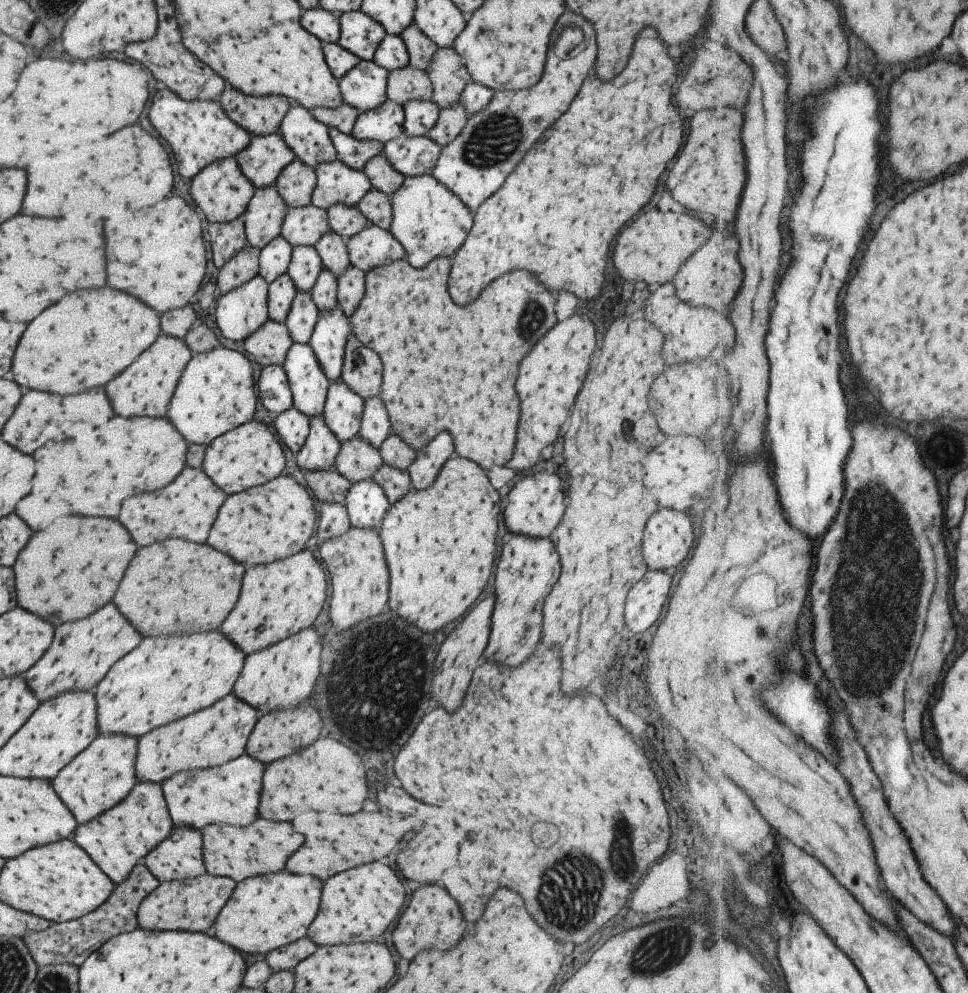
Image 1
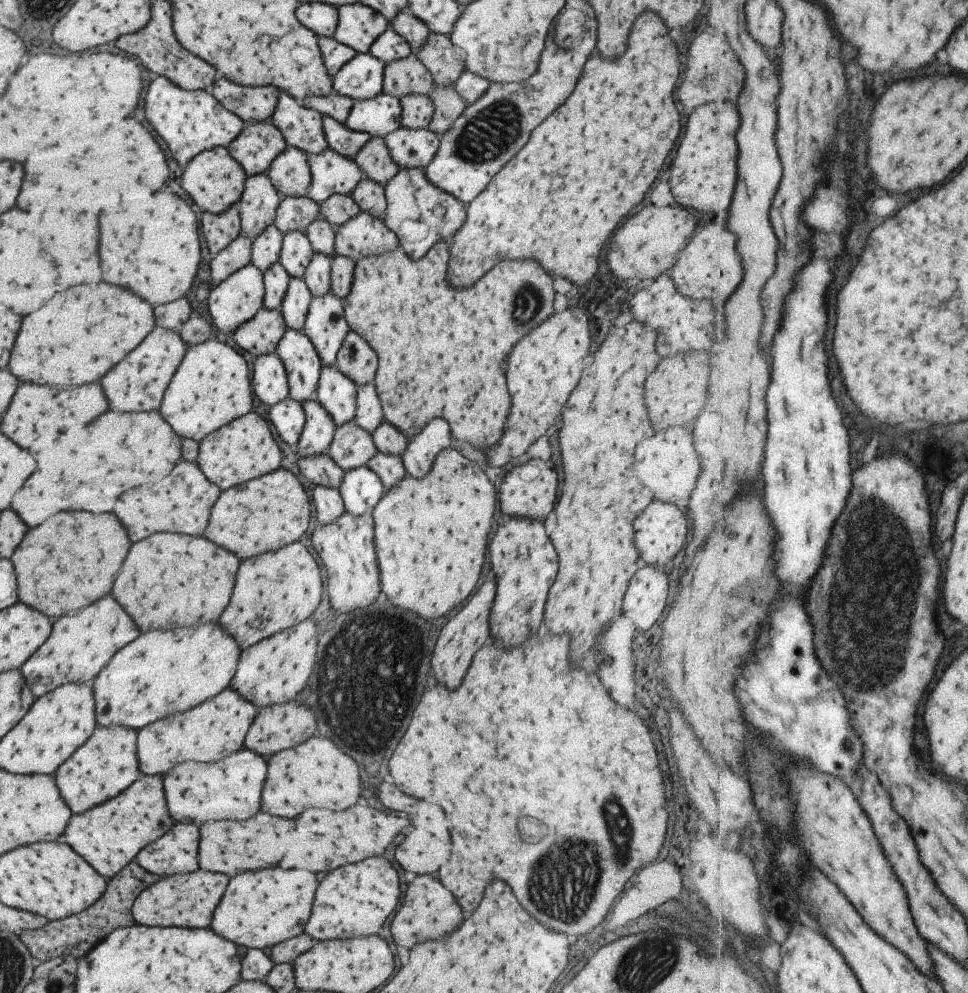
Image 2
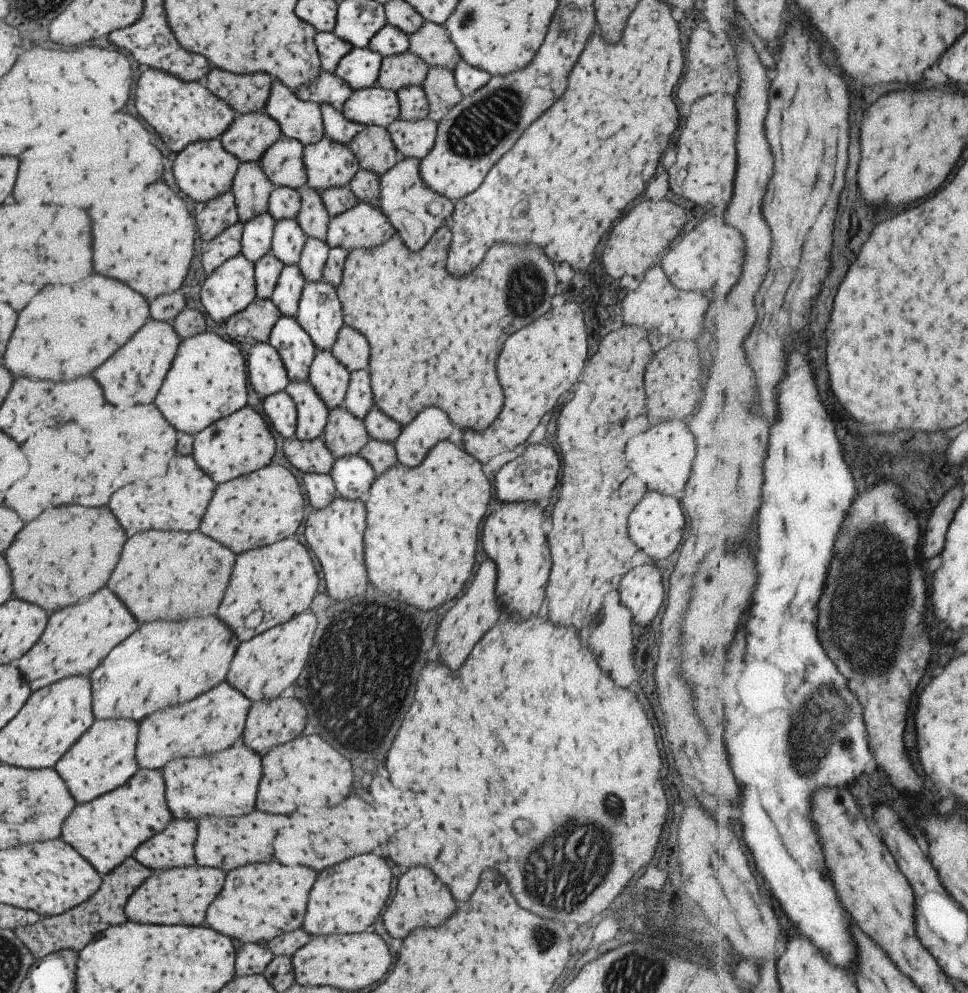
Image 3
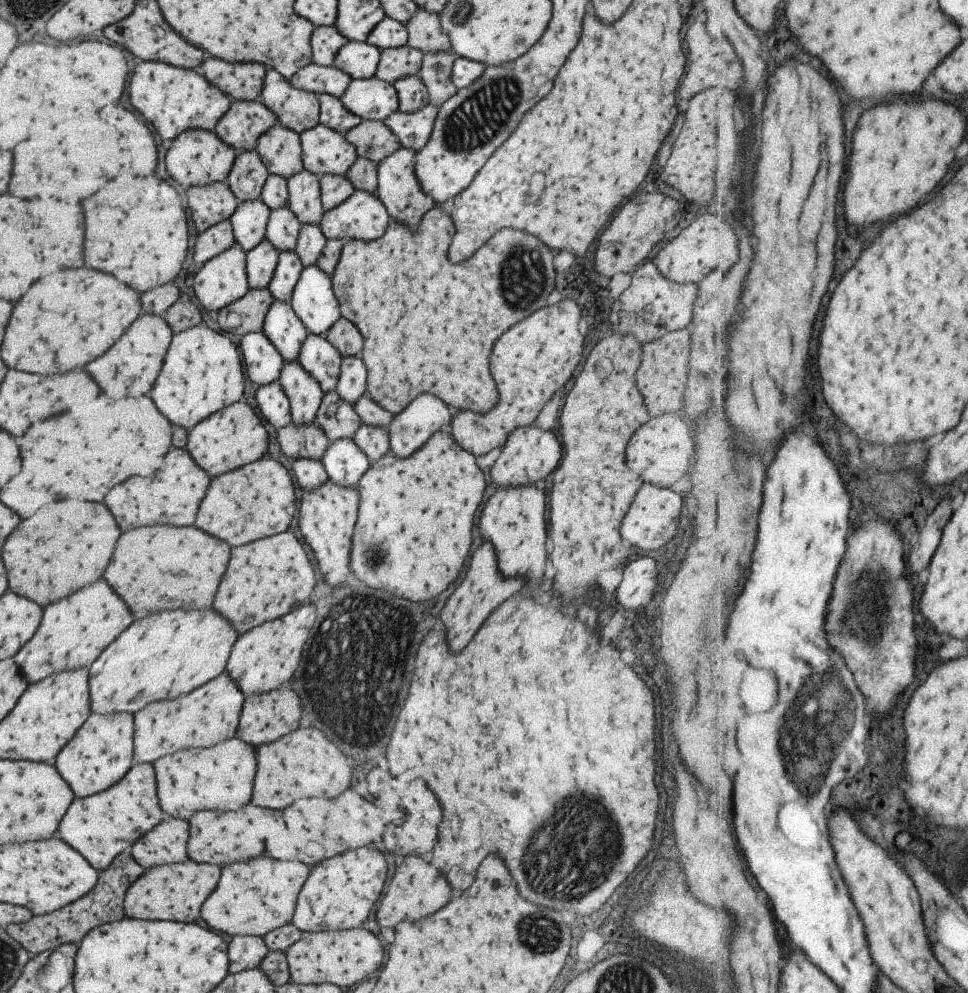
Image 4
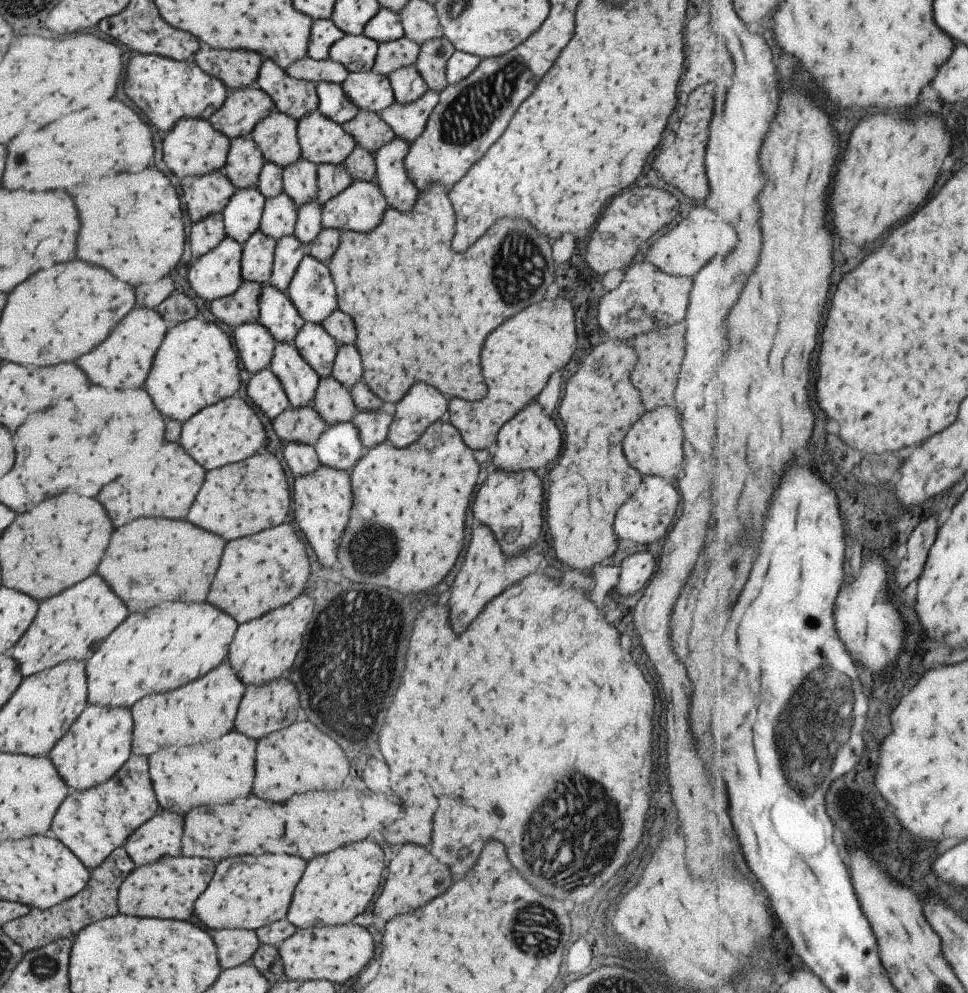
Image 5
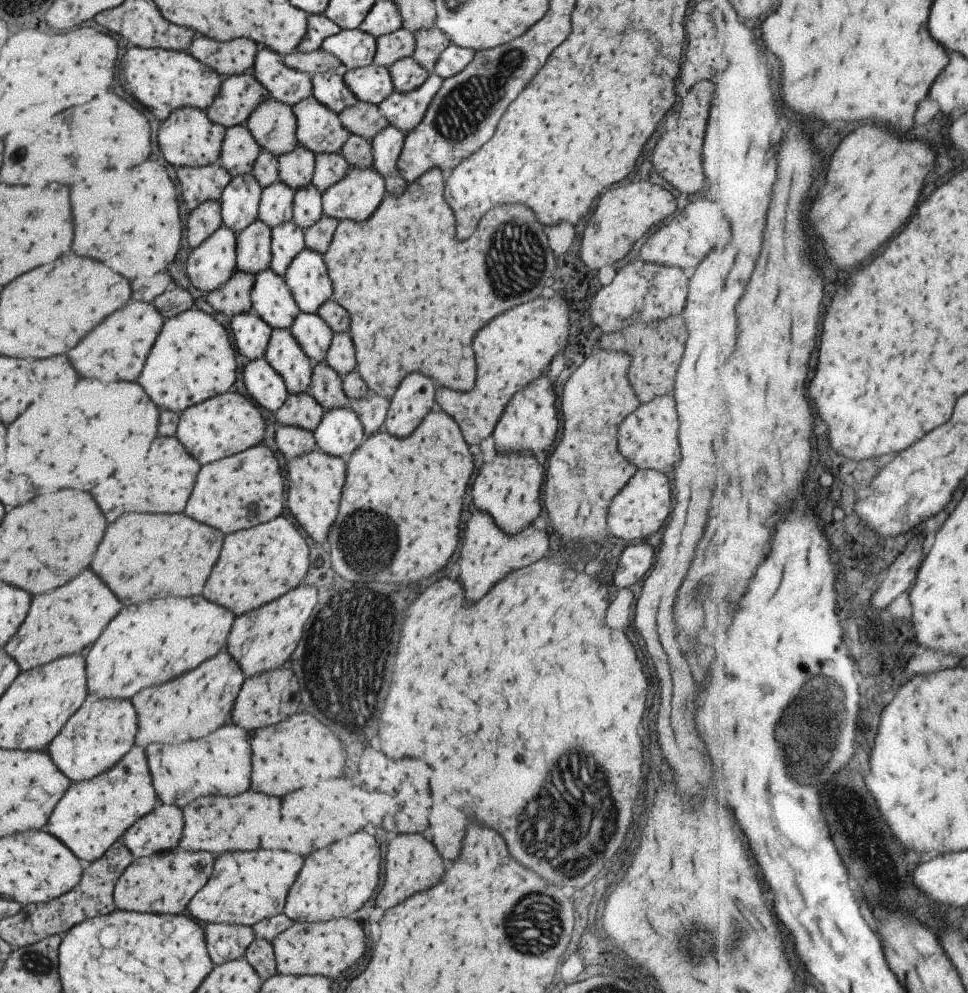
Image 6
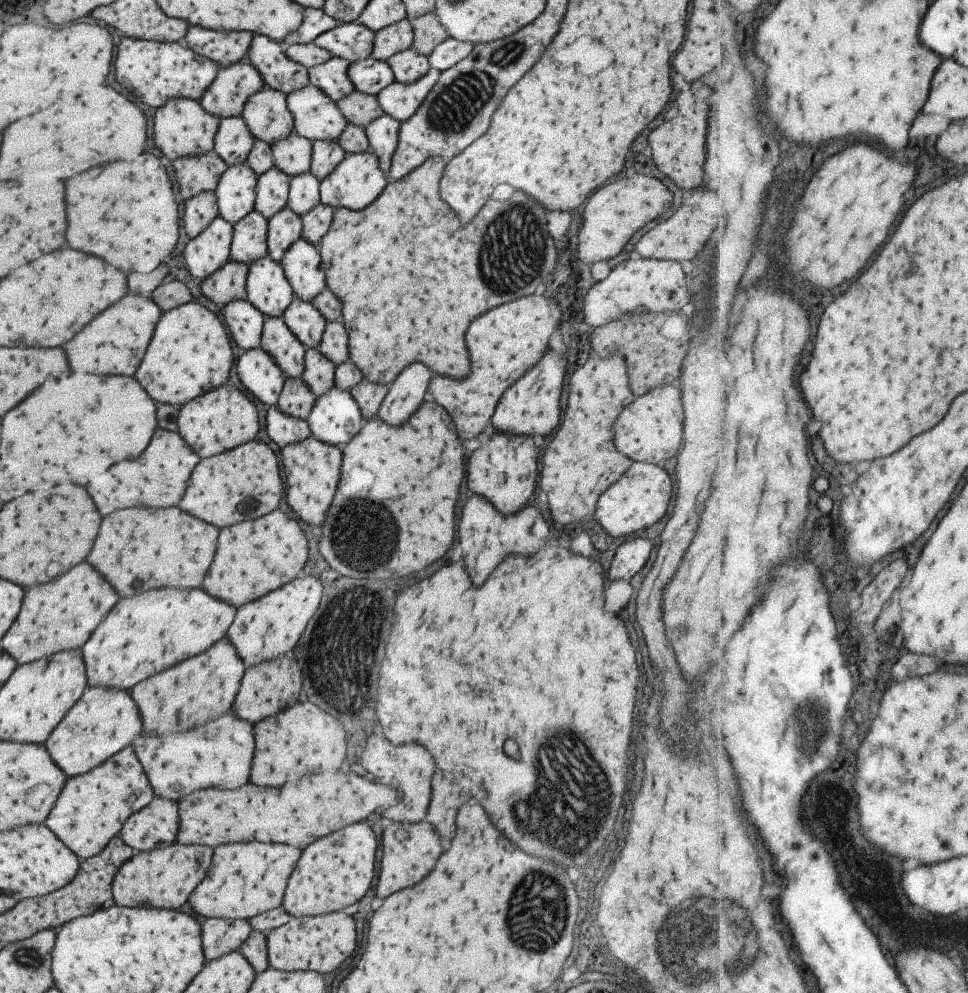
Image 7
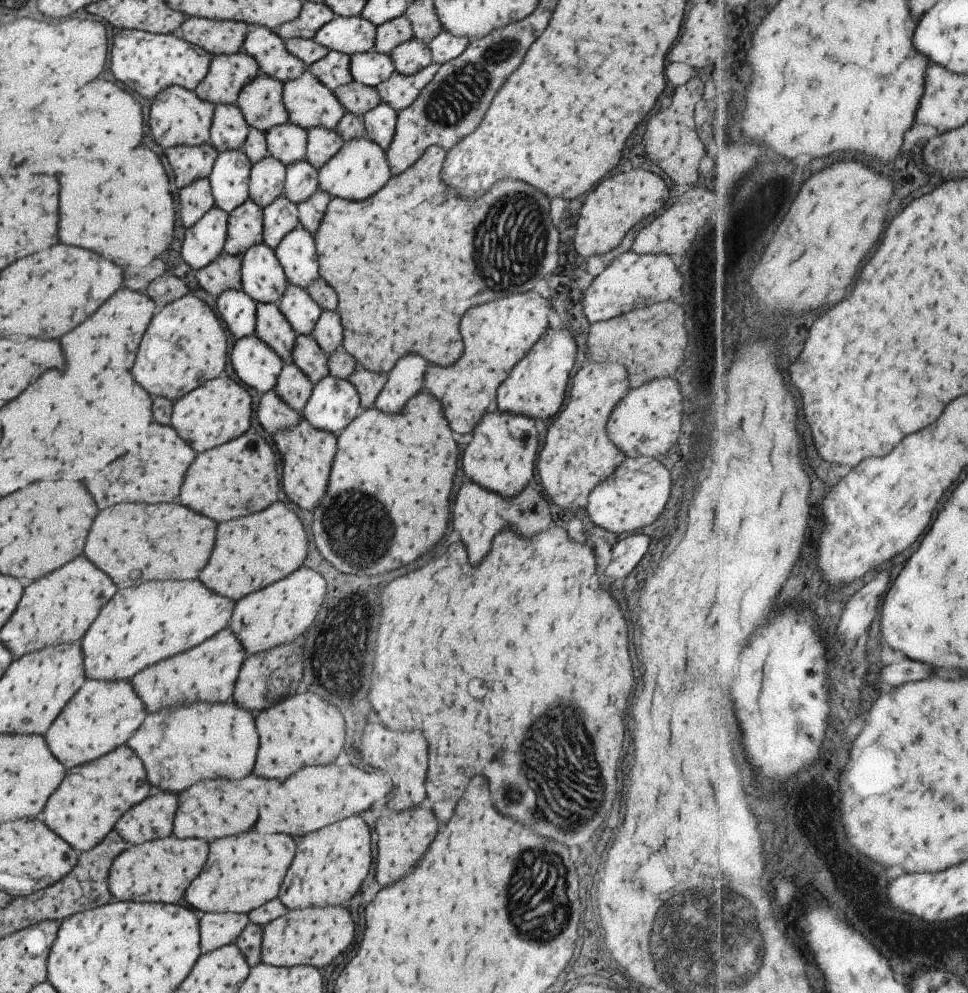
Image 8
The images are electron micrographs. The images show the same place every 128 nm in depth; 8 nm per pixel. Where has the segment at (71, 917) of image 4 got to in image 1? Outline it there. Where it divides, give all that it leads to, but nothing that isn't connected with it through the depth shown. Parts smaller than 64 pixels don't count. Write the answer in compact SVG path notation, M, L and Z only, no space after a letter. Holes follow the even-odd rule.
M139 862L135 864L123 882L114 884L113 892L99 908L95 908L81 918L62 923L50 923L45 930L39 932L26 932L21 939L37 967L63 963L81 966L83 960L95 952L106 940L118 934L131 932L138 927L137 907L149 892L153 892L159 886L159 883L160 881L147 870L144 863Z

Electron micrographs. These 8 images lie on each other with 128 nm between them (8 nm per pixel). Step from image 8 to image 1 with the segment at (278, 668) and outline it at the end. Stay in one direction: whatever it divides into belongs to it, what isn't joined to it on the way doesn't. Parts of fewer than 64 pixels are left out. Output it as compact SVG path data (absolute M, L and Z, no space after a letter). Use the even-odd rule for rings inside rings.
M301 704L291 710L273 710L259 715L247 738L244 753L266 766L274 760L311 746L318 739L319 732L321 732L321 718L311 706Z

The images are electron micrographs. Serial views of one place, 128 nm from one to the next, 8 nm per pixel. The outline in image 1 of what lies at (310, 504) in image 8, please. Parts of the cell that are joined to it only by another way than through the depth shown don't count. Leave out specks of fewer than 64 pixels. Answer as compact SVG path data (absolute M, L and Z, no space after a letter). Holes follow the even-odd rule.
M350 526L347 532L337 538L317 542L317 548L325 564L325 570L329 574L327 610L329 610L329 620L335 626L335 630L349 628L361 618L379 614L383 604L387 602L387 566L385 566L378 531Z

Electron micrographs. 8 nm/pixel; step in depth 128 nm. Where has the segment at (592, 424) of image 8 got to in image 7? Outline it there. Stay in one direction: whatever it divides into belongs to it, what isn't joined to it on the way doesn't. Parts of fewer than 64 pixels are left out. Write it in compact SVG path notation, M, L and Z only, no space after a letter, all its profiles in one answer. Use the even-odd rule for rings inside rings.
M589 356L581 368L577 368L569 382L567 410L563 412L561 424L557 426L547 450L541 458L539 488L543 490L550 514L555 524L571 524L569 531L580 526L580 521L593 521L595 502L613 484L619 474L623 474L631 460L613 448L611 424L615 416L633 400L627 386L625 362L621 356L611 356L607 360Z

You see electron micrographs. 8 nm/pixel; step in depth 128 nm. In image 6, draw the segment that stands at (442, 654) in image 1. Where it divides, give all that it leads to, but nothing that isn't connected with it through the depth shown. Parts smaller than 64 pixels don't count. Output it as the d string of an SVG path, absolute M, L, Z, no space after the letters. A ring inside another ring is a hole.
M473 512L465 526L459 560L457 560L457 566L459 566L457 578L463 584L465 602L467 604L477 602L491 588L491 584L495 584L509 570L517 570L521 566L527 566L527 564L543 558L547 552L547 546L549 546L549 542L546 527L542 523L532 524L525 530L521 530L519 534L509 536L501 528L497 528L497 524L493 522L493 518L487 512Z

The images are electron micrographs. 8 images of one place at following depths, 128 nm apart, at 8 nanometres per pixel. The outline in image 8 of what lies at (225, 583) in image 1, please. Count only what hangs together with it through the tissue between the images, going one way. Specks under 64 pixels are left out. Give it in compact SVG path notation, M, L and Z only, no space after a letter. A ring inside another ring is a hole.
M117 504L101 510L87 534L83 554L103 570L117 588L143 580L197 578L213 548L215 522L181 504Z

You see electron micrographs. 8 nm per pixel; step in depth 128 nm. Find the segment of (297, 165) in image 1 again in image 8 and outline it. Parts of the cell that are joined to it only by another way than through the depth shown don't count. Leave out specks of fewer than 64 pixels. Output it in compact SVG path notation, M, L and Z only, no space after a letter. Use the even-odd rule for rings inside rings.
M259 73L239 90L236 105L248 127L266 133L269 128L288 121L281 98L282 82Z

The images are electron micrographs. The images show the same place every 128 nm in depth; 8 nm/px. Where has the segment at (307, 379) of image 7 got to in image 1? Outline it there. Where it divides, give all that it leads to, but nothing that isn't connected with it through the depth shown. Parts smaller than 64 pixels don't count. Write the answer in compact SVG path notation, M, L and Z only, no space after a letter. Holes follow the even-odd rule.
M355 436L347 442L340 442L333 470L355 484L361 480L372 480L373 474L381 468L382 463L378 449Z

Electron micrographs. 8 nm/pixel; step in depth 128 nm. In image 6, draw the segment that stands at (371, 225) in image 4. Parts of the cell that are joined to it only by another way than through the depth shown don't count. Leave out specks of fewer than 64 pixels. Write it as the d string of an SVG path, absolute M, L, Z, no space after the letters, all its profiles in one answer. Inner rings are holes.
M349 166L337 184L320 193L322 215L338 221L361 222L375 212L383 195L384 182L377 171Z

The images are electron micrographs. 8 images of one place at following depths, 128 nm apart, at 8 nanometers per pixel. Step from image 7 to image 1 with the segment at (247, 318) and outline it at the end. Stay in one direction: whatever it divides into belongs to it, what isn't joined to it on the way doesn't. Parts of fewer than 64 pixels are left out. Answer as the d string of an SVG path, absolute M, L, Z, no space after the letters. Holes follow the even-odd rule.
M269 365L262 368L257 380L256 396L272 417L292 407L292 396L282 366Z

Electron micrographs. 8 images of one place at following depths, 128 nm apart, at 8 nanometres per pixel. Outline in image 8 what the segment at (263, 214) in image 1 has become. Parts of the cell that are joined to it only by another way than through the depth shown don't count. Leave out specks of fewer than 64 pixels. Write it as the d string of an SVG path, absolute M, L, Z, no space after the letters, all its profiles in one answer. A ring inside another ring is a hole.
M235 104L214 106L209 128L209 143L217 152L223 150L236 150L243 146L243 140L247 138L247 123L239 107Z

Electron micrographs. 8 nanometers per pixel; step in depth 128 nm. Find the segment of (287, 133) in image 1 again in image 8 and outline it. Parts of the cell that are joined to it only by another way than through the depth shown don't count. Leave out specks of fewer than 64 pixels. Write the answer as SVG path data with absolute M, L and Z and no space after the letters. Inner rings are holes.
M250 26L242 46L247 56L257 63L260 74L279 82L295 80L306 69L301 60L285 50L284 42L277 33L264 26Z

